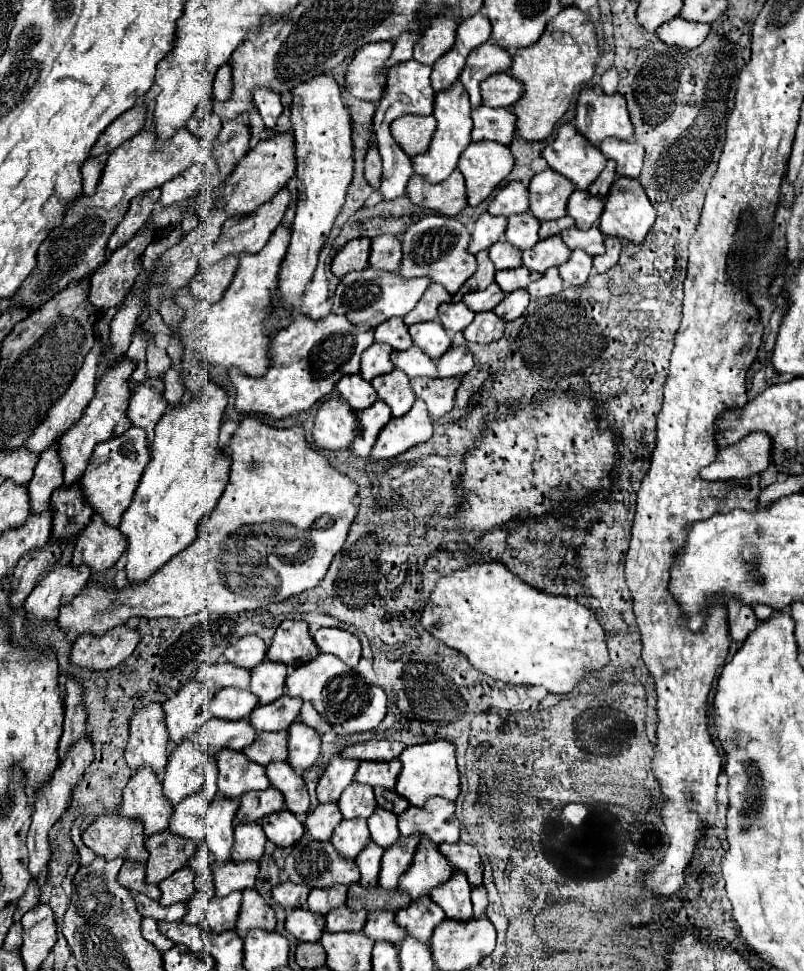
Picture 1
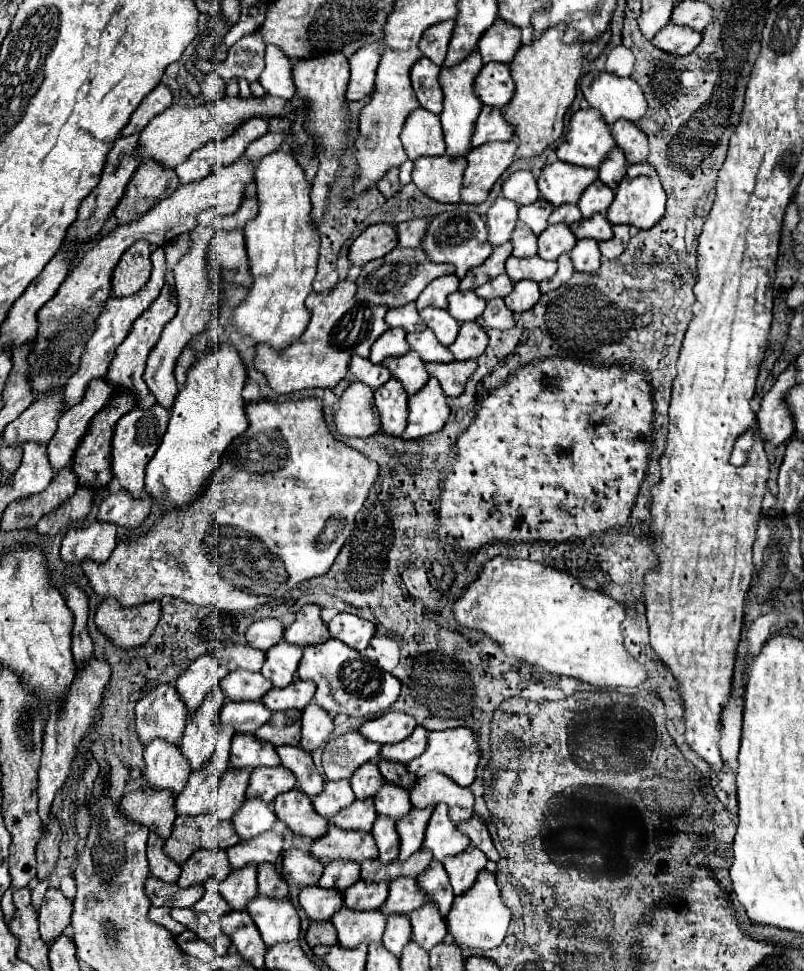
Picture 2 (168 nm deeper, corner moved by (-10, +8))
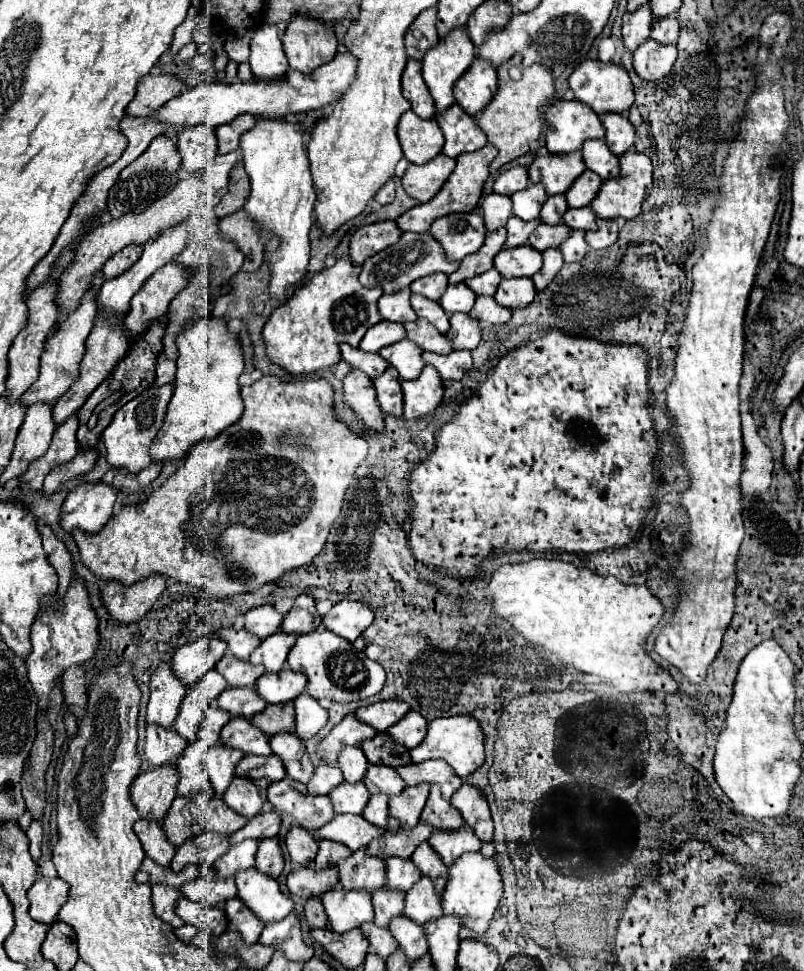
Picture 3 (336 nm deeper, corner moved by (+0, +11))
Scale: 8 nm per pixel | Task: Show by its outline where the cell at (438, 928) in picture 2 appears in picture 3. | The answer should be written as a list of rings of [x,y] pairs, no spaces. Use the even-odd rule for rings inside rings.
[[[421,878],[421,882],[417,882],[417,886],[413,886],[413,890],[409,890],[409,894],[405,896],[405,912],[407,918],[411,918],[413,922],[427,924],[431,920],[437,920],[441,916],[441,902],[439,896],[433,890],[433,884],[429,882],[429,878]]]

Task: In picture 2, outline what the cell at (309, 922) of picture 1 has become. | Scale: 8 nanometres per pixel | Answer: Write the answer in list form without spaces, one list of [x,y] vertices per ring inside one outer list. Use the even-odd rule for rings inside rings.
[[[313,885],[301,889],[299,905],[305,909],[311,921],[329,921],[333,913],[341,909],[343,897],[339,889],[323,889],[319,885]]]

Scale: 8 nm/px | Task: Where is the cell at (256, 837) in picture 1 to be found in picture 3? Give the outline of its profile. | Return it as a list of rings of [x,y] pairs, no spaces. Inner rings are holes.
[[[233,778],[229,790],[225,790],[223,802],[247,820],[257,816],[263,808],[263,798],[257,786],[253,786],[253,782],[245,782],[245,778]]]

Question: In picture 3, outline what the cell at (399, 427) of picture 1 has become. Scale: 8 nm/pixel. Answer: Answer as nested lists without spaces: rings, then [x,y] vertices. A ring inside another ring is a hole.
[[[425,366],[419,378],[401,382],[401,388],[405,404],[403,416],[407,420],[417,420],[431,414],[443,398],[443,382],[437,378],[437,370],[433,370],[433,366]]]

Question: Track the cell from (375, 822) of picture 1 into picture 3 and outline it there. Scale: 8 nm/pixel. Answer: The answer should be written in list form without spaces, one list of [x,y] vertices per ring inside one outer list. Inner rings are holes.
[[[369,766],[363,784],[369,792],[385,794],[385,796],[397,796],[405,788],[405,782],[401,782],[399,774],[395,770],[389,770],[387,766]]]

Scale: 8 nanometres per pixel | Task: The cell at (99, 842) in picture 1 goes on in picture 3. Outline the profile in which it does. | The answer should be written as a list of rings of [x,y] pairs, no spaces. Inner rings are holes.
[[[175,766],[151,768],[133,780],[131,802],[135,804],[141,818],[161,822],[177,796],[175,786],[177,786]]]

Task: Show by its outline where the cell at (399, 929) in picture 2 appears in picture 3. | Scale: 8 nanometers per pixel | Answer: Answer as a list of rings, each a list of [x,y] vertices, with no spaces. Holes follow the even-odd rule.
[[[385,888],[373,892],[373,908],[375,908],[375,920],[377,926],[387,928],[393,918],[403,914],[403,902],[405,894],[389,894]]]

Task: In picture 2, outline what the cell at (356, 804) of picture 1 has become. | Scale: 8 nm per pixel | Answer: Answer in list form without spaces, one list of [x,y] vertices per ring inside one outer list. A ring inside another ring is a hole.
[[[371,761],[363,763],[351,777],[351,787],[353,787],[353,793],[357,795],[357,799],[373,797],[381,789],[383,783],[385,781],[383,781],[377,765]]]

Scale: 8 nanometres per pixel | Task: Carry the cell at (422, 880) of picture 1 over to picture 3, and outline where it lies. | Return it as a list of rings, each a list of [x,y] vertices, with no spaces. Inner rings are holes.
[[[431,786],[427,804],[421,814],[421,822],[429,824],[433,830],[457,830],[461,828],[463,818],[461,814],[457,814],[457,810],[453,810],[449,802],[441,798],[439,786]]]

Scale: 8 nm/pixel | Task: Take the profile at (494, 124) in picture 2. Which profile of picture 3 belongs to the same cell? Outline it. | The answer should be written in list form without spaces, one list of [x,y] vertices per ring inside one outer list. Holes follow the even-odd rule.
[[[453,104],[449,110],[445,110],[437,122],[445,134],[443,154],[449,154],[451,158],[457,158],[463,152],[479,150],[487,144],[487,136],[479,128],[477,118],[469,116],[459,104]]]

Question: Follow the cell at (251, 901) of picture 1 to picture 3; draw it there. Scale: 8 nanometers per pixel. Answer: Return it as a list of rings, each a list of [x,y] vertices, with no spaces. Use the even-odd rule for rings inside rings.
[[[267,838],[265,842],[259,842],[255,854],[255,868],[269,878],[279,878],[279,874],[283,872],[283,854],[277,838]]]

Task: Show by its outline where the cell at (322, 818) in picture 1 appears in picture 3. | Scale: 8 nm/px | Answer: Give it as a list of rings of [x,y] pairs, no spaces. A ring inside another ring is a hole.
[[[317,766],[313,772],[313,778],[307,784],[307,790],[311,796],[327,796],[335,786],[343,782],[343,774],[335,766]]]

